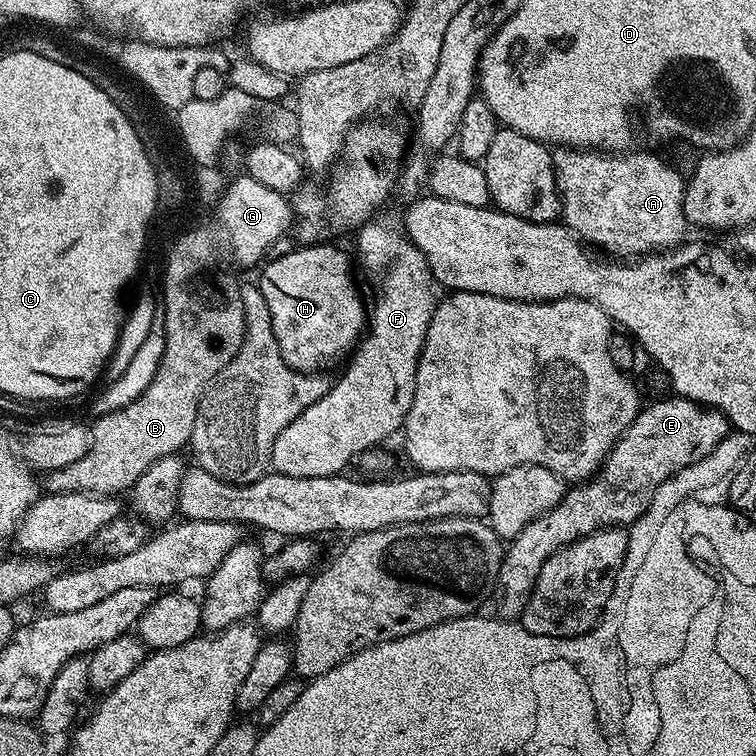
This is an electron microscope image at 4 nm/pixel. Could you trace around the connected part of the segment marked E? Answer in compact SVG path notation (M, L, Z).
M671 398L672 400L656 400L652 405L641 407L640 413L630 422L630 426L618 438L612 452L604 459L604 466L592 477L565 491L562 502L554 506L549 512L543 512L534 522L517 534L515 540L506 547L502 562L499 564L495 585L492 587L492 603L499 617L504 620L519 619L528 604L529 594L542 566L548 561L553 552L558 551L569 543L570 538L588 536L600 528L614 528L617 526L631 526L635 520L650 506L658 486L666 482L674 474L678 474L686 466L706 458L722 438L726 438L730 431L728 419L723 412L698 404L694 400Z

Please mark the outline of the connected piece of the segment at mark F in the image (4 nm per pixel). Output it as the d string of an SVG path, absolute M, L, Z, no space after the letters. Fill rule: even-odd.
M373 218L360 225L360 237L356 240L360 264L366 278L366 328L361 341L353 349L344 374L332 388L313 406L290 422L274 440L271 450L271 467L277 475L288 477L326 477L339 475L345 471L346 464L380 443L384 438L396 433L403 427L410 406L413 405L414 389L417 386L417 364L424 348L430 318L437 306L432 288L432 269L425 255L412 244L407 231L392 220Z

